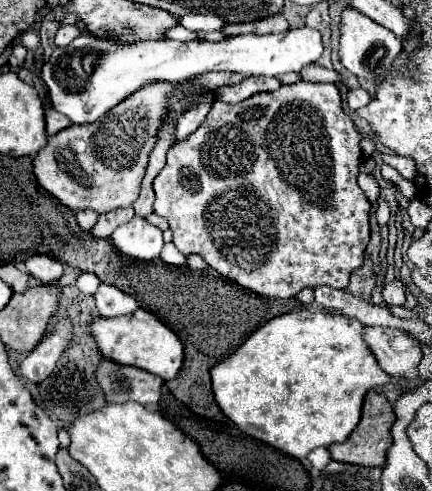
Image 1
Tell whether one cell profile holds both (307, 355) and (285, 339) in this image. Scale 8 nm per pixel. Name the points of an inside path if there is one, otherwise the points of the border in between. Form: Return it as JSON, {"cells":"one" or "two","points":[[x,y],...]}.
{"cells":"one","points":[[297,351]]}

